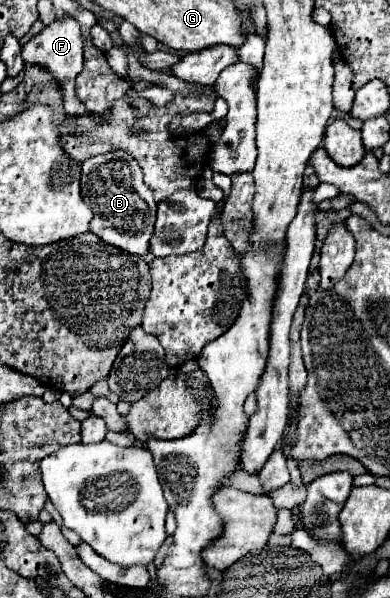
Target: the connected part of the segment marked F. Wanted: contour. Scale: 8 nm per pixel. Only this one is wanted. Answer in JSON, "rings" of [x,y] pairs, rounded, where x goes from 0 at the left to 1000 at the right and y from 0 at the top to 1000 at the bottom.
{"rings":[[[179,28],[144,32],[128,45],[118,45],[103,59],[92,59],[82,69],[72,69],[56,79],[56,99],[82,109],[108,109],[118,119],[128,119],[128,125],[144,132],[144,139],[159,152],[169,192],[215,192],[221,189],[221,179],[210,179],[210,172],[190,159],[190,132],[205,125],[205,119],[215,112],[210,59],[205,59],[205,45],[190,32],[179,32]]]}

